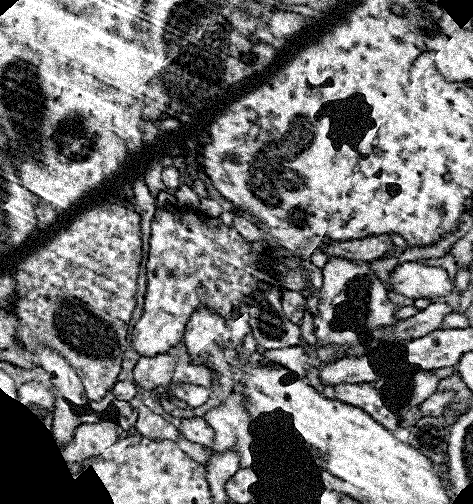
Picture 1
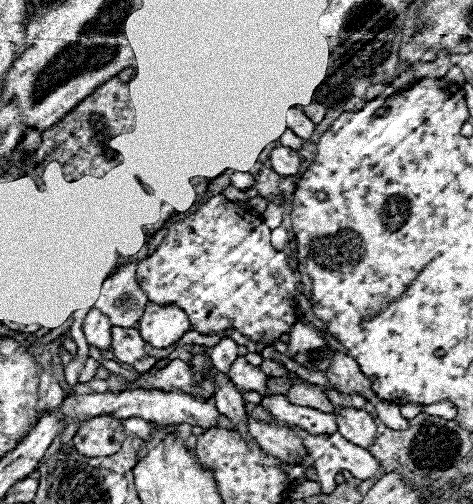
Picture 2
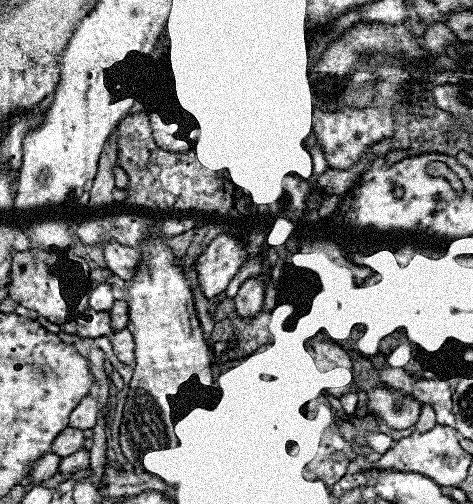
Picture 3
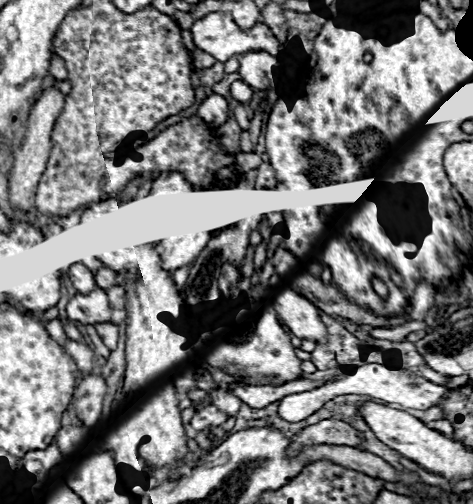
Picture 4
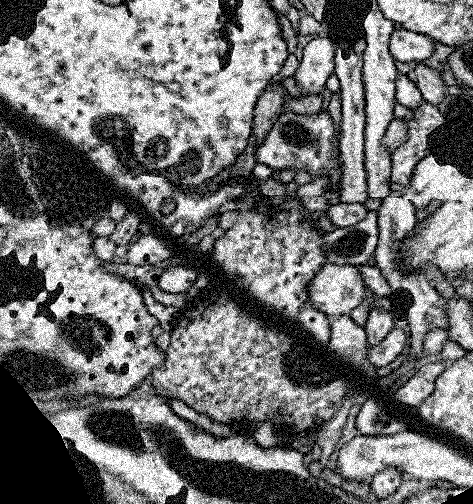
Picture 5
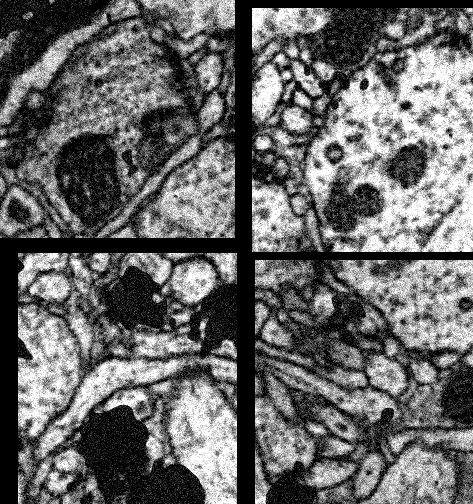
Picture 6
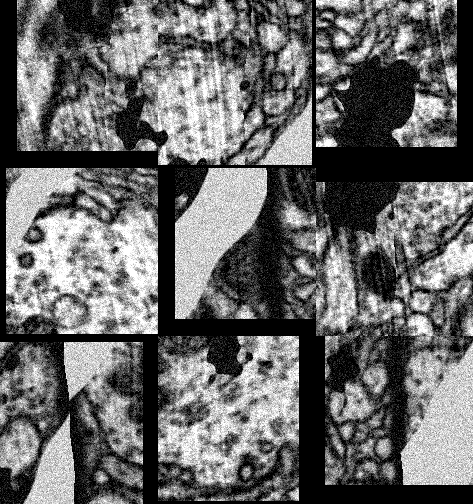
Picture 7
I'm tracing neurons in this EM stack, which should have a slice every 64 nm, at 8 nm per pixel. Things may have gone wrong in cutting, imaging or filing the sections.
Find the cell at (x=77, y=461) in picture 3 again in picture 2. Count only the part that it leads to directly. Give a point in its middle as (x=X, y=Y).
(x=25, y=491)

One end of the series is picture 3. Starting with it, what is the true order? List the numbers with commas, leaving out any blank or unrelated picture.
3, 4, 7, 1, 5, 6, 2

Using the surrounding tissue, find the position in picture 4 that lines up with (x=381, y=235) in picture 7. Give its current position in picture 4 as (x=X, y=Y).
(x=71, y=126)

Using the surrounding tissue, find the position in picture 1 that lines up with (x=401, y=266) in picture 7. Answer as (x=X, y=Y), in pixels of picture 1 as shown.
(x=115, y=345)

